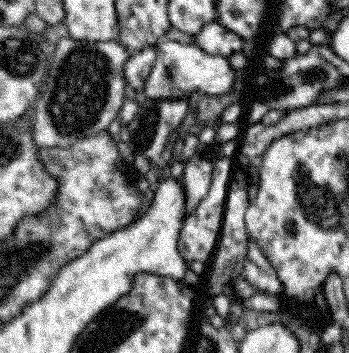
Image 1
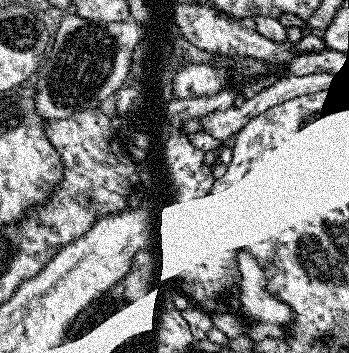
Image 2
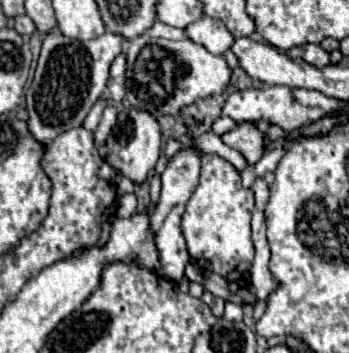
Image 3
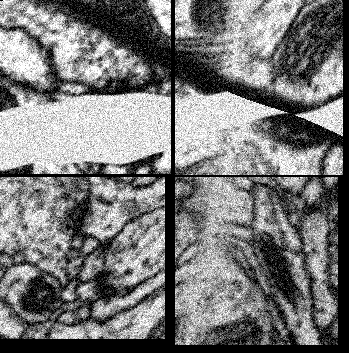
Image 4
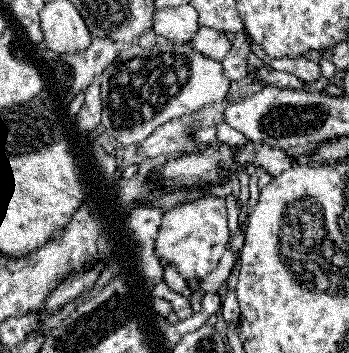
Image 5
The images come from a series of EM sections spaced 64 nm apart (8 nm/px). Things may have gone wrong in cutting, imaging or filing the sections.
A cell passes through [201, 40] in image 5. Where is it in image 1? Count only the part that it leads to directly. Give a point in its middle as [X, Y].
[214, 38]

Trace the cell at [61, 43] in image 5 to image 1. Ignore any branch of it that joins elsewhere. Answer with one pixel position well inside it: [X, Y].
[91, 17]

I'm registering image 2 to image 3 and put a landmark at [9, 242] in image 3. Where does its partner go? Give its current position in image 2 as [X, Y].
[23, 224]

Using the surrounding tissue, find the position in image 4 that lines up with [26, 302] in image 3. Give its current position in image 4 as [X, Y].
[6, 33]

